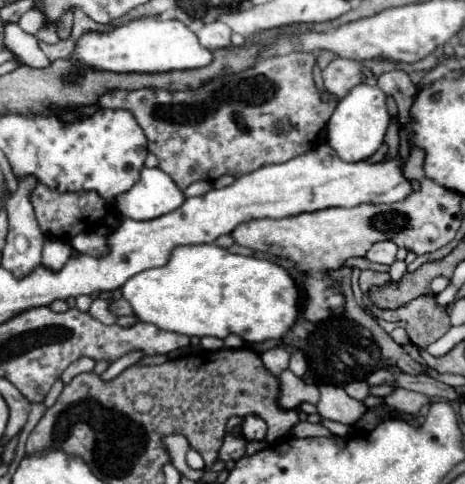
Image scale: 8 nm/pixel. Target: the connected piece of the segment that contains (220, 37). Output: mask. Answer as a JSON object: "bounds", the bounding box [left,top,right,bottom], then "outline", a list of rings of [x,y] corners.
{"bounds":[197,21,231,49],"outline":[[[213,21],[209,25],[205,25],[197,37],[199,37],[199,43],[207,49],[221,49],[221,47],[231,47],[231,27],[221,23],[221,21]]]}

